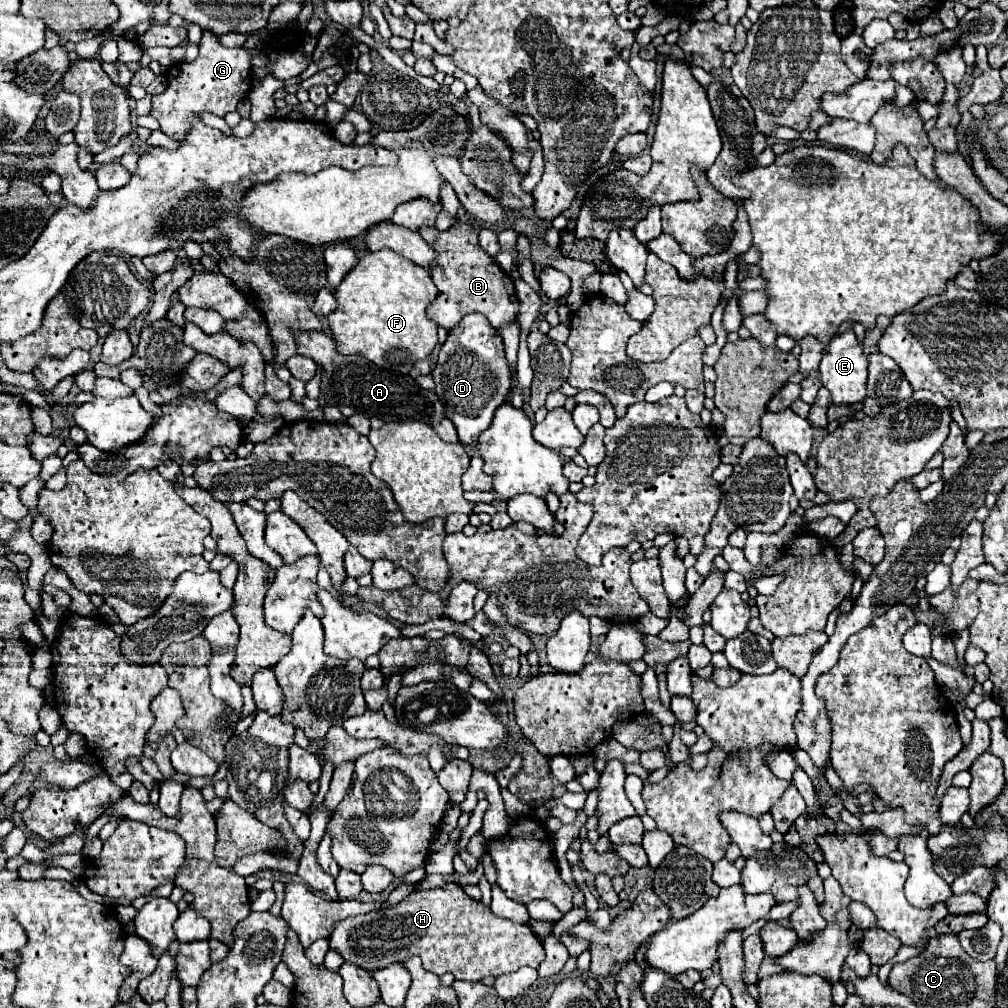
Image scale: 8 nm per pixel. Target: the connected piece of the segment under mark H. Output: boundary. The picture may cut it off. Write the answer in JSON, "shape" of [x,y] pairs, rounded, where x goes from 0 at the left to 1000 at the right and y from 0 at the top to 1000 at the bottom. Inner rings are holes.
{"shape":[[[453,876],[408,886],[392,900],[332,916],[326,928],[326,941],[334,943],[340,953],[366,965],[398,955],[402,949],[416,947],[420,959],[428,965],[449,965],[451,971],[463,973],[477,973],[483,967],[495,969],[521,957],[535,959],[541,951],[539,936],[523,916],[489,908],[483,898],[469,894]]]}

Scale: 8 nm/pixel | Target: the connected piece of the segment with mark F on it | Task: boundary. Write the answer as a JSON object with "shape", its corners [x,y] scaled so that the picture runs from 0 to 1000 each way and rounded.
{"shape":[[[378,247],[364,251],[356,257],[356,261],[340,275],[340,279],[332,285],[332,297],[336,305],[324,314],[326,324],[330,328],[330,336],[334,338],[334,348],[338,352],[360,352],[368,360],[388,366],[394,370],[406,370],[412,358],[424,356],[426,350],[434,342],[434,320],[422,313],[424,303],[434,295],[432,281],[424,267],[414,265],[406,257],[398,255],[392,249]]]}

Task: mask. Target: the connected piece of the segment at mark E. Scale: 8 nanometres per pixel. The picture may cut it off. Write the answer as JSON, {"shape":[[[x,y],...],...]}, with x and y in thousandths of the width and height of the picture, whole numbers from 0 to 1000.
{"shape":[[[842,326],[836,332],[824,336],[824,340],[816,348],[814,356],[814,380],[822,386],[828,402],[846,402],[858,396],[858,380],[860,380],[860,352],[856,350],[854,340],[848,330]]]}

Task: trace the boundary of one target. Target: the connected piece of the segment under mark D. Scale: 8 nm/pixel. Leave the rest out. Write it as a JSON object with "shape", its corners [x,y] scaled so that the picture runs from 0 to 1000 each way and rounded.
{"shape":[[[477,311],[461,313],[438,342],[434,362],[430,366],[432,390],[441,404],[441,412],[449,418],[457,439],[471,441],[477,428],[487,422],[489,410],[503,398],[509,382],[509,368],[501,356],[497,330]]]}

